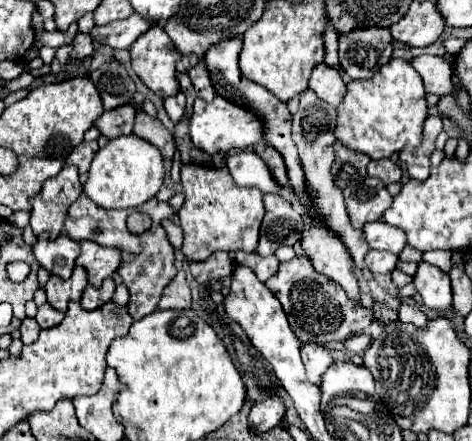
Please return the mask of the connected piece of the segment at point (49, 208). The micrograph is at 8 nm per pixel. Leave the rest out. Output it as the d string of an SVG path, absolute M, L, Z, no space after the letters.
M64 164L60 174L48 178L42 190L30 198L30 226L36 236L48 232L52 238L58 238L64 230L64 220L70 204L82 192L82 184L78 180L78 170L74 166Z

